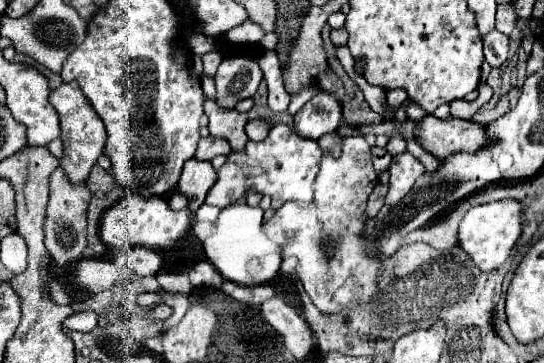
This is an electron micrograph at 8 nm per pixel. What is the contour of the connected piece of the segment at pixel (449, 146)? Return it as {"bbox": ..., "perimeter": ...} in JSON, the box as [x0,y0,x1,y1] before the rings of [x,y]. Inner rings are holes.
{"bbox":[417,116,487,160],"perimeter":[[[427,116],[419,122],[417,140],[429,154],[447,160],[447,156],[455,156],[457,152],[479,152],[479,148],[487,144],[487,132],[483,132],[483,124],[477,122]]]}

